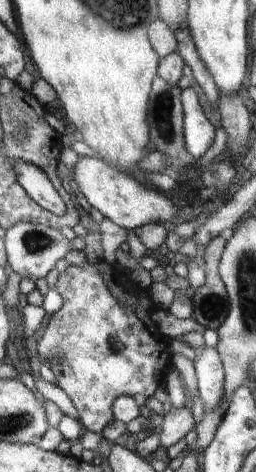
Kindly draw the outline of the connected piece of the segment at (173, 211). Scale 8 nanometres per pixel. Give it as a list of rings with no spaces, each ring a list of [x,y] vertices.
[[[80,157],[74,169],[80,194],[86,199],[86,204],[95,207],[104,218],[110,219],[112,223],[127,231],[135,231],[147,224],[170,222],[179,212],[177,205],[166,193],[142,185],[140,181],[136,181],[126,172],[122,173],[108,161]]]

